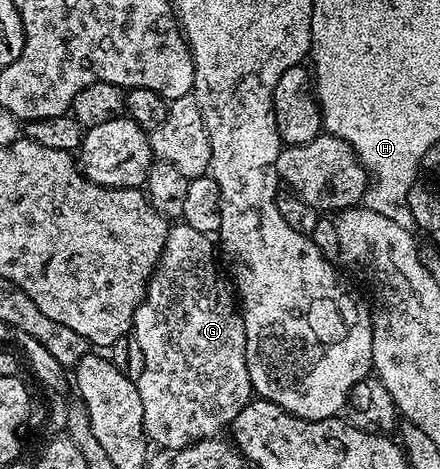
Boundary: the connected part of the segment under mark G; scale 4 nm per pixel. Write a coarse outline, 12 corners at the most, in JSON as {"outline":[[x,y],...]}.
{"outline":[[170,226],[131,334],[150,444],[220,436],[255,392],[210,236]]}

